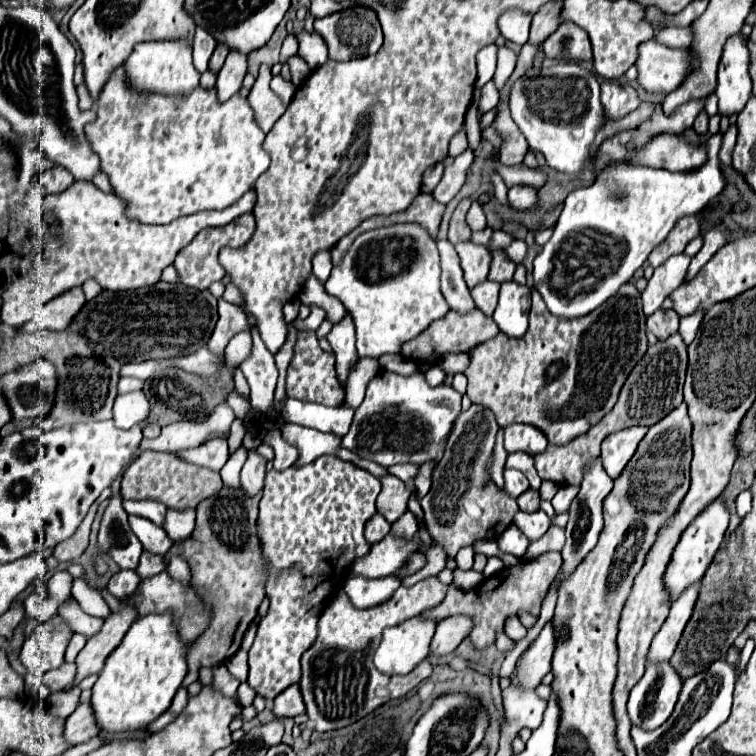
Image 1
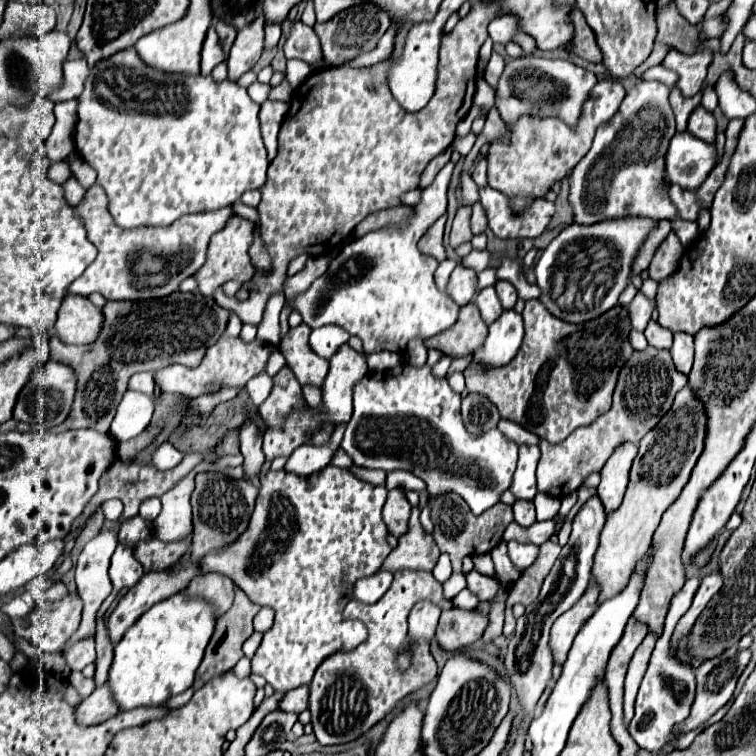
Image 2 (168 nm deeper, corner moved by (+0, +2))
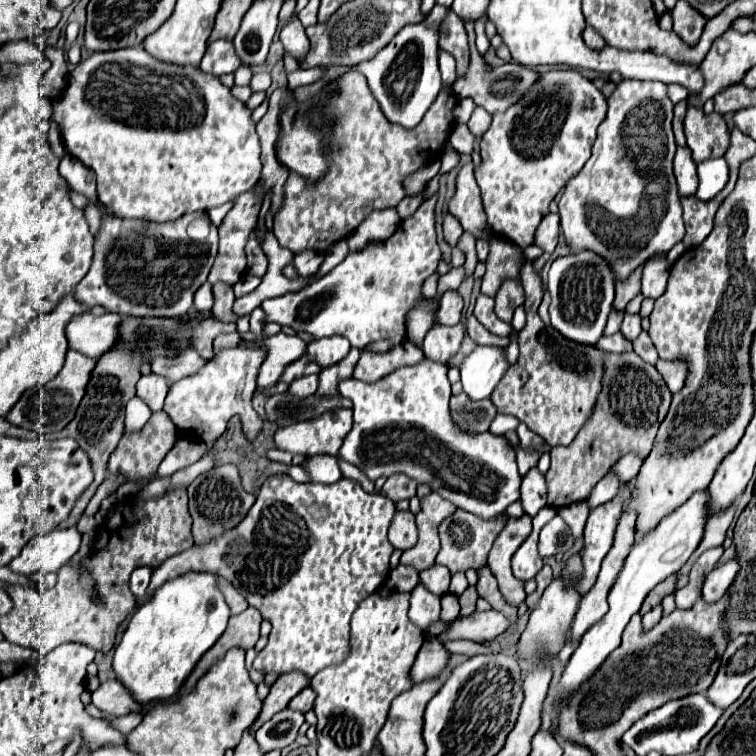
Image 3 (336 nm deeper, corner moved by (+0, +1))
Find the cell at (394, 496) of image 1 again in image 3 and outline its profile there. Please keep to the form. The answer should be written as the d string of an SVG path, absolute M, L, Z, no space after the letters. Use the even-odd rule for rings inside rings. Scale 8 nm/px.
M396 511L388 529L388 539L400 551L406 551L416 545L418 533L416 533L414 515L410 511Z

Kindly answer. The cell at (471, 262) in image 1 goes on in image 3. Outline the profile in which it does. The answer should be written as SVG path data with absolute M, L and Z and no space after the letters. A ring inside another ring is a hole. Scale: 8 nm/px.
M448 289L440 301L440 311L438 311L440 325L456 325L462 317L462 307L464 307L462 295L454 289Z

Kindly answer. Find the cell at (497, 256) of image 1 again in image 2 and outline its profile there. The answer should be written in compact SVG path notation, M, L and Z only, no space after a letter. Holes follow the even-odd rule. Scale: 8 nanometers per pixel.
M502 280L502 282L496 282L494 288L496 288L496 292L498 292L500 304L502 304L506 310L514 308L514 304L516 304L516 300L518 300L516 288L514 288L510 282L504 282L504 280Z

